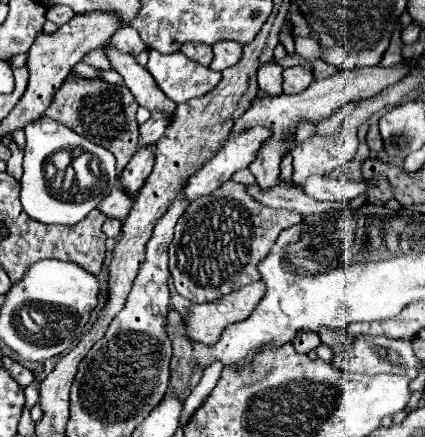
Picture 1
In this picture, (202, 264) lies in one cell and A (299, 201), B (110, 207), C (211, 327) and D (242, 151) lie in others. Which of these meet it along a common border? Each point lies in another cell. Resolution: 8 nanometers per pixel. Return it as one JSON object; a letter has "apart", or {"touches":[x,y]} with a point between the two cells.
{"A":{"touches":[269,205]},"B":"apart","C":{"touches":[226,294]},"D":{"touches":[210,193]}}

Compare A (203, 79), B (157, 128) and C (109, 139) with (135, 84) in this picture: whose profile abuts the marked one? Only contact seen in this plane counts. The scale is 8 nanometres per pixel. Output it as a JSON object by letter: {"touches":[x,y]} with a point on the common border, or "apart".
{"A":{"touches":[159,87]},"B":{"touches":[160,112]},"C":{"touches":[131,94]}}

